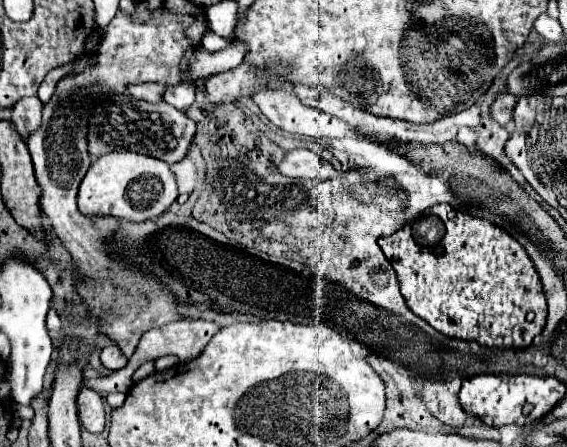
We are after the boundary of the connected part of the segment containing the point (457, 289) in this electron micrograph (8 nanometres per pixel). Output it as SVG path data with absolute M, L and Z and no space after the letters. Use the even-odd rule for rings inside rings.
M439 204L427 208L419 218L391 236L379 238L379 246L397 272L407 306L435 330L491 348L527 348L533 338L541 334L547 318L547 302L539 274L525 248L489 220L467 216L449 204Z

